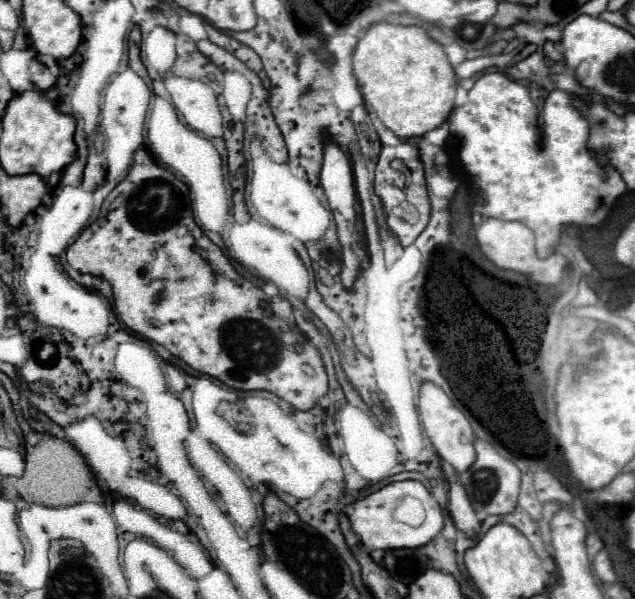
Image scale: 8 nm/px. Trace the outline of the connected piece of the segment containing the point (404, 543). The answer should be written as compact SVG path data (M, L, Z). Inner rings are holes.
M400 481L370 493L364 499L352 503L348 515L352 531L360 537L366 547L372 549L414 549L430 543L444 527L444 515L438 501L428 493L420 481ZM406 517L406 519L400 519Z

